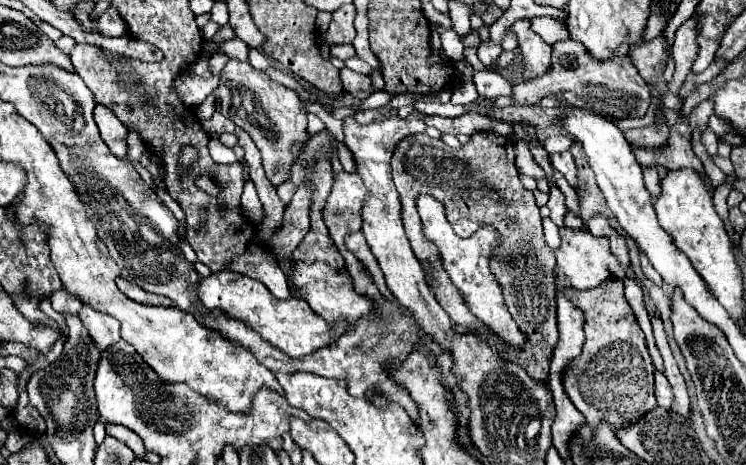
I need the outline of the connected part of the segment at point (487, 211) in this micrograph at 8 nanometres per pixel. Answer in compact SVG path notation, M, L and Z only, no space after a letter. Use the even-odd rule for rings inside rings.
M478 132L470 138L468 144L464 144L462 150L454 150L450 146L446 146L442 140L432 140L426 134L414 134L404 138L392 156L392 176L394 176L394 184L396 190L400 194L400 202L402 202L402 222L406 228L406 236L410 240L410 246L414 250L414 254L418 256L418 260L430 260L430 264L434 264L434 286L436 290L436 300L440 302L440 306L448 312L448 316L452 318L454 324L464 326L470 332L480 334L482 340L486 340L492 350L496 350L500 356L520 364L522 368L526 368L526 372L530 372L530 376L538 378L538 380L546 380L548 376L548 366L550 366L550 356L552 350L558 342L558 328L556 328L556 280L554 280L554 252L546 246L544 242L544 232L542 232L542 218L540 218L540 210L534 202L534 196L530 190L526 190L520 184L518 178L518 170L514 164L514 142L512 138L506 136L498 136L494 132ZM420 194L430 194L436 200L440 200L446 208L446 220L452 224L454 232L460 238L468 238L472 236L472 232L476 232L480 226L494 226L498 230L498 234L502 236L502 248L498 252L498 256L492 260L492 272L498 278L502 292L504 292L504 300L506 306L512 314L512 318L518 322L518 326L528 334L528 344L524 350L514 350L514 348L506 348L464 304L458 288L454 288L454 284L450 282L446 270L440 264L438 258L438 250L434 244L430 244L424 234L422 234L422 226L420 226L420 218L416 212L416 204L414 200Z

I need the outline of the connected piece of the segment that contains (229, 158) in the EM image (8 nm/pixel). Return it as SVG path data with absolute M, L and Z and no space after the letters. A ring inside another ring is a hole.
M210 140L208 148L210 148L212 160L218 162L218 164L228 164L228 162L236 162L236 160L238 160L236 154L234 154L234 150L232 150L232 148L224 148L224 146L220 144L220 140Z

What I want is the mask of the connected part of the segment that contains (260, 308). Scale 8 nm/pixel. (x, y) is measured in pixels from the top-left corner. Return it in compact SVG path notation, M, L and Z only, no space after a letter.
M230 270L214 272L202 278L198 284L198 300L208 310L222 310L228 318L244 322L248 328L258 332L262 340L270 342L274 348L278 348L290 358L300 358L310 352L316 352L338 340L342 334L346 334L344 324L330 328L318 314L310 310L310 306L304 300L298 298L278 300L262 282Z

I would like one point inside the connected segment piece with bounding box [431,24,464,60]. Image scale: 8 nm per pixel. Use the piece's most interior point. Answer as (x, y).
(452, 46)

